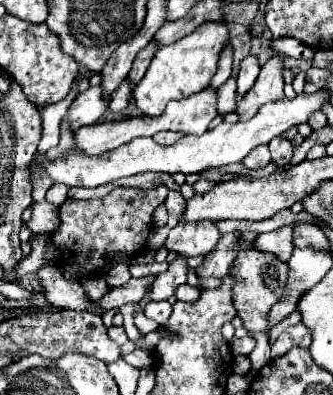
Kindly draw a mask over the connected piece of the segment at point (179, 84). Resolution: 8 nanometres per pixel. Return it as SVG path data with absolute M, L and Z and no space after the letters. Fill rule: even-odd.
M207 22L195 28L189 36L169 44L167 48L159 48L143 76L143 80L133 90L133 100L147 116L159 116L167 102L183 100L191 94L197 94L209 86L219 62L219 54L229 42L229 30L223 22Z

